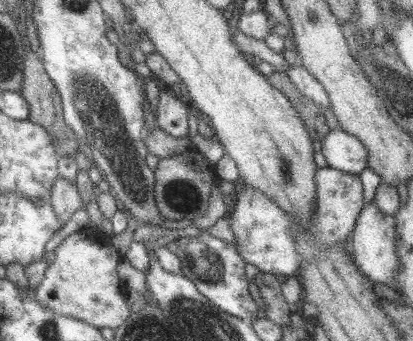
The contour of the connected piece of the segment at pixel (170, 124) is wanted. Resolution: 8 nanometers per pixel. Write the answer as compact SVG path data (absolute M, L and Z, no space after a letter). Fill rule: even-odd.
M161 85L160 100L157 104L156 127L174 138L188 136L188 113L191 103L184 98L176 98L169 92L169 86Z

